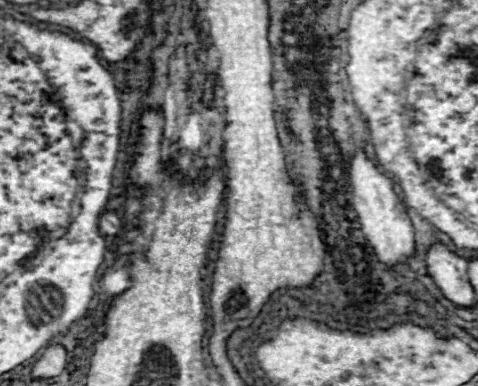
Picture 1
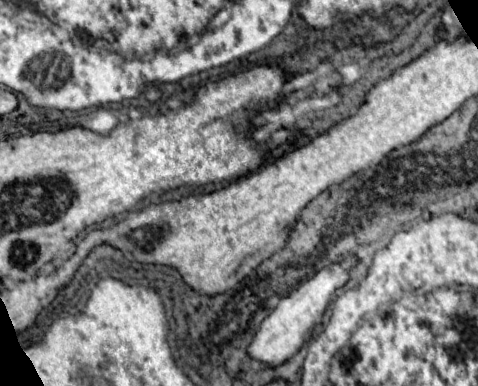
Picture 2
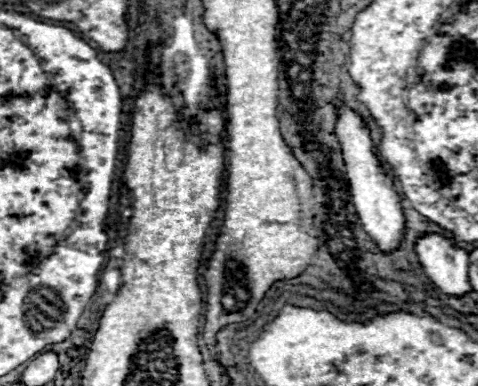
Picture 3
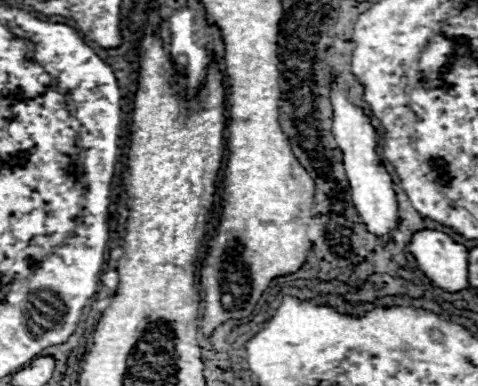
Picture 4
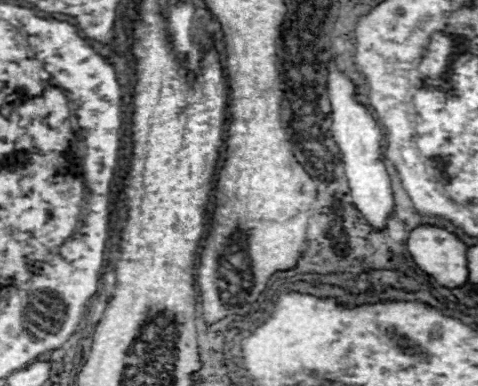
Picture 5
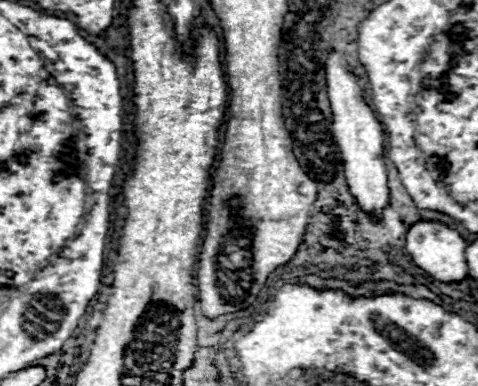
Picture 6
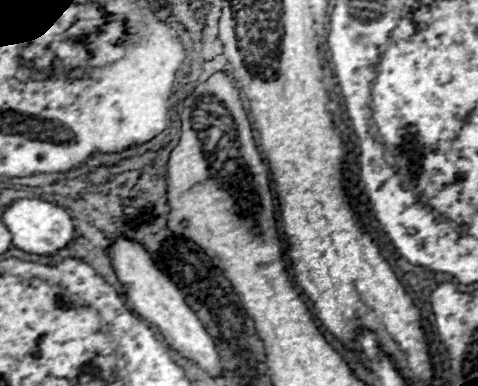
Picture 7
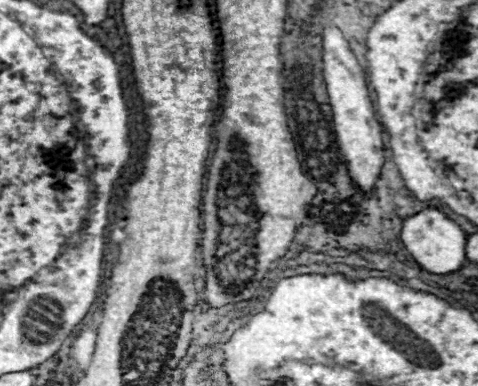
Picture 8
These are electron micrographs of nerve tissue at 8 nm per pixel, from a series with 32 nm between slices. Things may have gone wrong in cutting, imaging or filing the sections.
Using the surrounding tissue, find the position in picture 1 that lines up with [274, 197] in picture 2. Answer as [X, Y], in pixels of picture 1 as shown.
[259, 164]

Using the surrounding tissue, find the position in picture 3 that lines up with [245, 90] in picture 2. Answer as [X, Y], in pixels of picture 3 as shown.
[150, 140]

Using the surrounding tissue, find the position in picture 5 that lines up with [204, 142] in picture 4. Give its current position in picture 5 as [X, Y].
[204, 142]

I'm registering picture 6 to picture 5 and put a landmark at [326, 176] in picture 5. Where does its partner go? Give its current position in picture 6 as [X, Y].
[326, 176]

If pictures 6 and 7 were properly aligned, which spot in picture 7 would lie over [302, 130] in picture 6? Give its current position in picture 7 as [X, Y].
[208, 276]

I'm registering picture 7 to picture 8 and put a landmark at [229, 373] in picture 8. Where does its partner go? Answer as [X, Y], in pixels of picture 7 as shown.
[174, 25]

